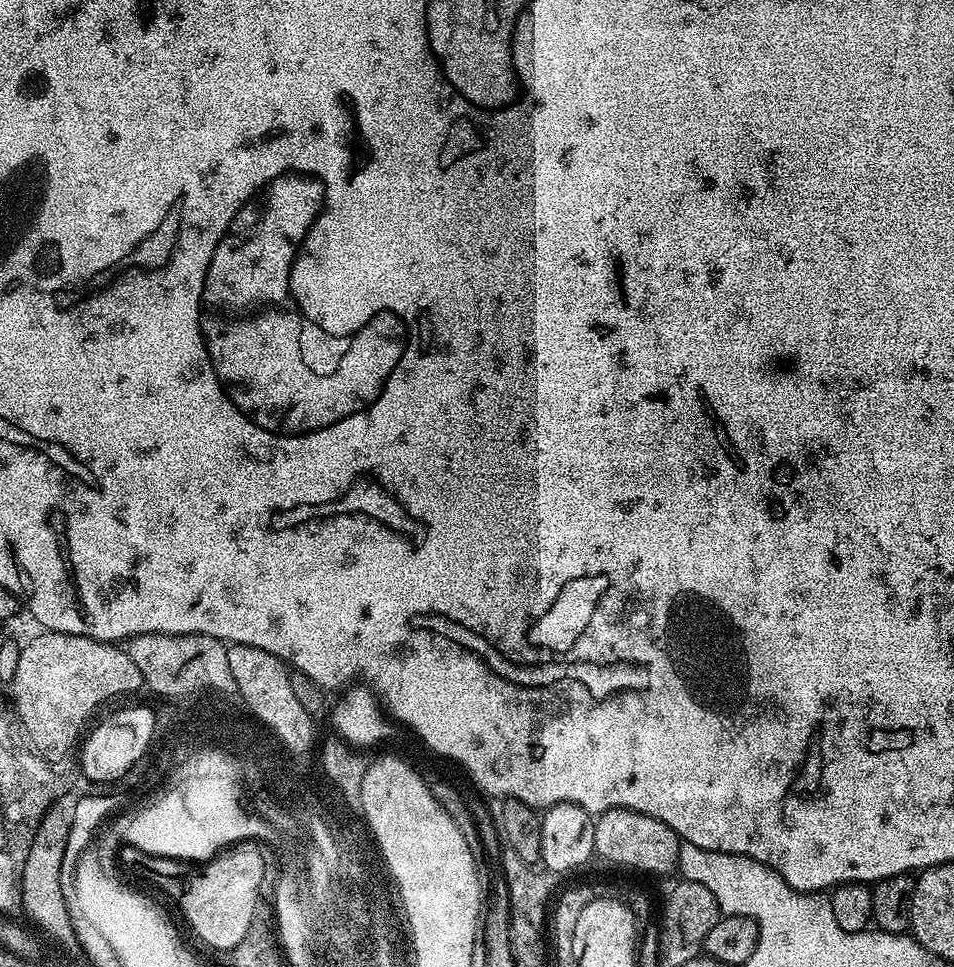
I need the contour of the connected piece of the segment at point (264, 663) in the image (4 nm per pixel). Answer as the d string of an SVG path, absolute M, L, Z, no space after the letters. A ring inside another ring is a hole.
M228 644L228 657L230 658L230 672L228 676L237 683L239 688L239 699L256 706L256 714L263 727L274 730L278 738L283 738L286 746L292 748L305 748L308 745L308 722L313 717L305 718L302 705L298 698L294 698L294 686L288 682L277 690L272 696L272 676L287 681L290 676L289 665L278 659L274 654L266 650L258 650L245 644Z

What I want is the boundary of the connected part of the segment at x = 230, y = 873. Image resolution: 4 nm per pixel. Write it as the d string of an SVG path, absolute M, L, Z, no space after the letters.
M129 846L122 848L119 863L173 896L180 903L179 915L193 923L191 935L196 935L202 943L231 950L246 938L246 930L250 930L256 919L252 907L261 899L260 887L264 884L264 856L259 847L236 846L204 863L154 856Z

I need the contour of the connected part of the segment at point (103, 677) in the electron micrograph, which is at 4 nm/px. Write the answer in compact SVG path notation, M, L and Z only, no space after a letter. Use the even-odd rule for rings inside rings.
M61 632L39 633L20 649L18 670L10 685L14 711L27 730L36 752L46 761L57 762L81 739L80 727L91 708L111 696L124 696L145 687L142 674L130 662L123 647L85 636ZM77 739L77 742L76 742Z

